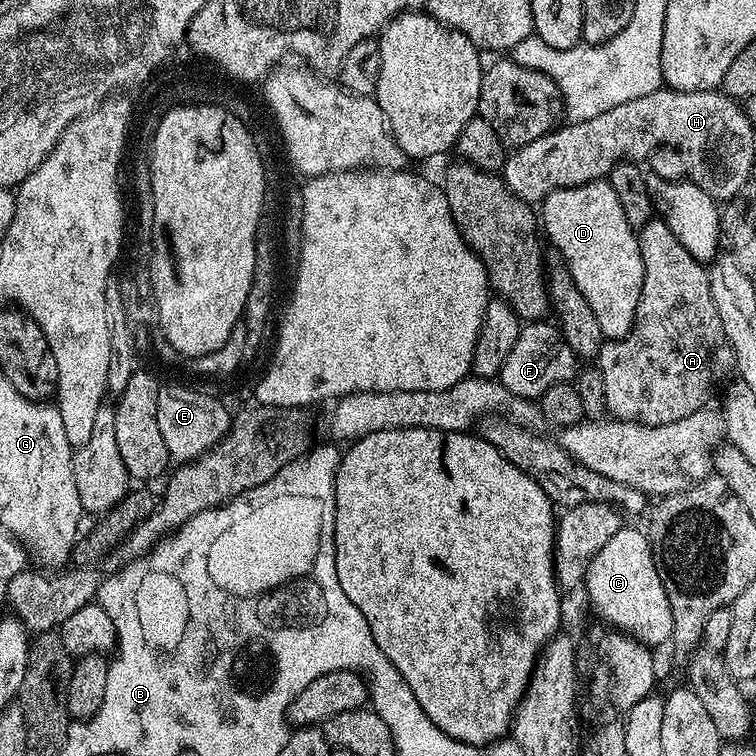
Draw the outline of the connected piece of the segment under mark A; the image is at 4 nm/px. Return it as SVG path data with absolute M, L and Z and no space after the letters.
M649 220L639 229L638 239L644 277L636 317L632 329L622 338L605 339L600 348L598 367L606 382L606 406L615 419L635 424L669 424L705 407L716 387L718 392L733 375L736 359L722 330L722 318L718 318L714 294L710 294L709 269L692 257L690 250L686 250L678 238L674 238L674 230L670 230L664 220Z

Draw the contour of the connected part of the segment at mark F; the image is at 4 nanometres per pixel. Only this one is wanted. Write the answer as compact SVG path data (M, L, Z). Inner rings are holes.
M528 322L521 327L518 342L514 342L514 350L510 350L506 357L498 379L512 396L536 402L546 390L550 390L550 386L569 383L577 371L578 357L564 341L559 327L552 322Z

